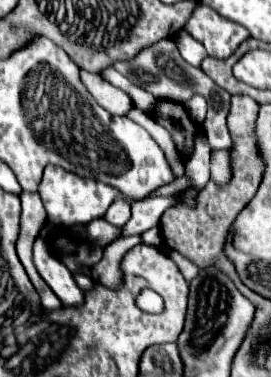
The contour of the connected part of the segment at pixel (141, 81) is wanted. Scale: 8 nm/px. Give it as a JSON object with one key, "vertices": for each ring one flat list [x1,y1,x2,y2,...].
{"vertices":[[162,39,156,45,150,45,148,49,142,49,136,57,132,57,128,61,114,61,112,67,118,73,122,73,124,77,128,77,134,85,150,91,158,99,172,99,172,101,184,103,196,93,204,95,206,101,208,101,208,117,206,117,206,123,204,123,206,133,208,133,208,119,214,119,214,115,226,115,226,111,228,111,230,95,224,89,220,89,212,79,208,79,202,69,196,69,196,67,188,65,180,57,174,39]]}

